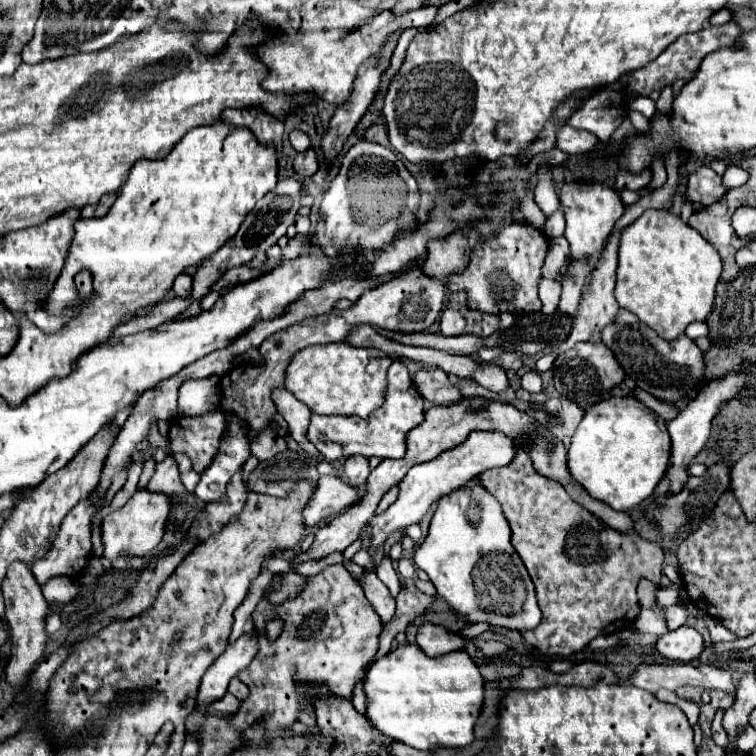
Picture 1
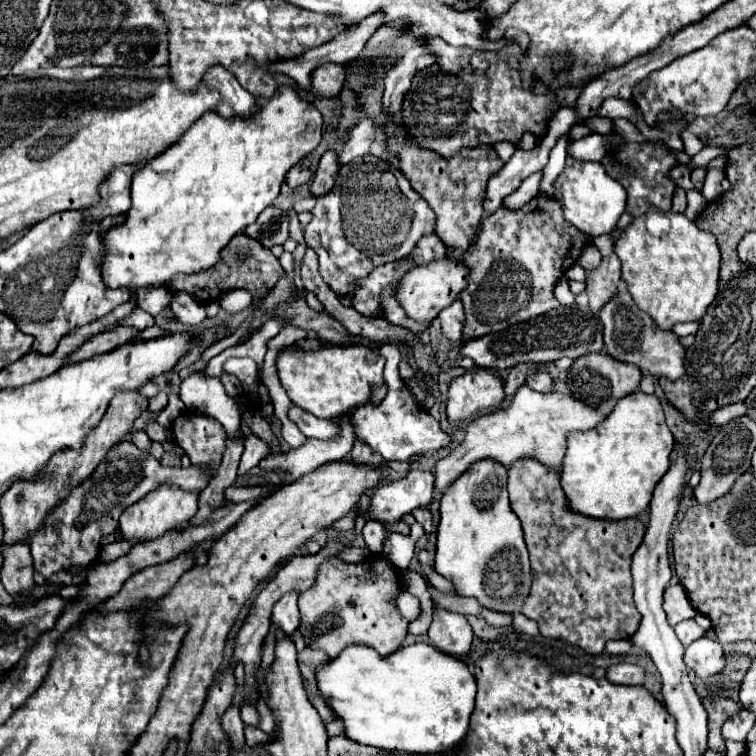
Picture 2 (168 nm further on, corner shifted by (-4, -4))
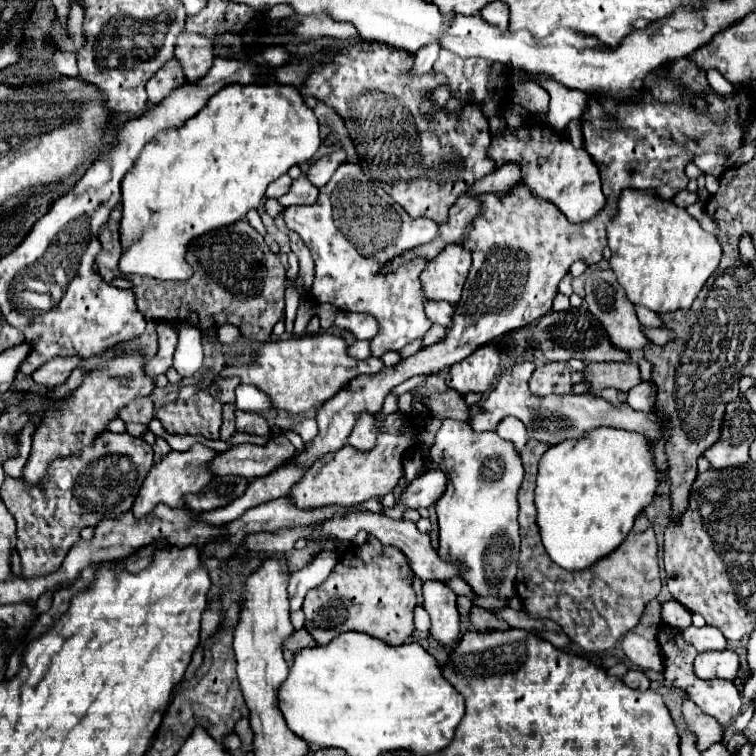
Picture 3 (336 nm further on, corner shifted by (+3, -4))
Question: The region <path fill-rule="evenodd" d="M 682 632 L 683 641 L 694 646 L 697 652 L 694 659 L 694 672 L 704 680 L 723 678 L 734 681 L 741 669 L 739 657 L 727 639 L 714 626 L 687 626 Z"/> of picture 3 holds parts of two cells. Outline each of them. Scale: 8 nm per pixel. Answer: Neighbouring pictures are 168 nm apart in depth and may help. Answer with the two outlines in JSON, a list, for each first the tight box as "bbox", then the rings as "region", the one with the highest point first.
[{"bbox":[681,625,729,653],"region":[[[691,625],[681,632],[683,641],[694,646],[699,653],[706,650],[722,651],[729,648],[729,643],[724,634],[722,634],[722,631],[714,626],[705,625],[696,628],[696,626]]]},{"bbox":[694,648,741,681],"region":[[[734,648],[726,650],[706,650],[697,654],[694,659],[694,672],[698,678],[704,680],[723,678],[734,681],[741,669],[739,657]]]}]

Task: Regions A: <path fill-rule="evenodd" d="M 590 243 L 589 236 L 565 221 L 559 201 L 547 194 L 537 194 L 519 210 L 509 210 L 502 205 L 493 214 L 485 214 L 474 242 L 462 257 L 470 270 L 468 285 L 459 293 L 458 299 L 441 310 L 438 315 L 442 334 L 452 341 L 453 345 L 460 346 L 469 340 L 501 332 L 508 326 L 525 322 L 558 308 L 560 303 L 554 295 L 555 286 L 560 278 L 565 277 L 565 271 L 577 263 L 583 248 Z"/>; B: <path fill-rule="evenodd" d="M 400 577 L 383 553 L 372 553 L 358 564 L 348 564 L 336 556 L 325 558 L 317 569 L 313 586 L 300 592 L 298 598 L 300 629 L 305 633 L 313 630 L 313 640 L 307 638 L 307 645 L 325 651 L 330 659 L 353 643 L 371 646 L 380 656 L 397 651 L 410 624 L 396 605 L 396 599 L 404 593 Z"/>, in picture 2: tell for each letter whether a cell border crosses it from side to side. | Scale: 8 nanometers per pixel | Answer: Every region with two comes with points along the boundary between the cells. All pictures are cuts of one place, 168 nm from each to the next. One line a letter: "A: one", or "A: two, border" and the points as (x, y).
A: two, border (458, 298), (462, 303), (464, 321), (457, 344)
B: one

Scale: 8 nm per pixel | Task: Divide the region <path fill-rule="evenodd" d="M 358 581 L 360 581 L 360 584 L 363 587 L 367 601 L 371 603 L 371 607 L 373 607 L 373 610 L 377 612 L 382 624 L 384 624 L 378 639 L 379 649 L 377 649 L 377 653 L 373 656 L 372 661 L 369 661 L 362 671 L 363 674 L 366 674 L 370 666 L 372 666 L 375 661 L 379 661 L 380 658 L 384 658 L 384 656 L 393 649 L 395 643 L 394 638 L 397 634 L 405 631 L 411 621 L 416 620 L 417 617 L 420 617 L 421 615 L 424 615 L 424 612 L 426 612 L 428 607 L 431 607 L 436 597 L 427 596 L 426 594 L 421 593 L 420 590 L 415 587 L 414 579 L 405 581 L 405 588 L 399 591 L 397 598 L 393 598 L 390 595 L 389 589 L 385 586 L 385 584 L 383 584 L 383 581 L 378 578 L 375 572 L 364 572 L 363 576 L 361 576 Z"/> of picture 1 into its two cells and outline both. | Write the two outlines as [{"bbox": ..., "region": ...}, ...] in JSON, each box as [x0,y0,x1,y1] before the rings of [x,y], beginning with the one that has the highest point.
[{"bbox":[358,572,396,624],"region":[[[364,572],[358,579],[363,587],[367,601],[371,603],[373,610],[377,612],[382,624],[391,621],[396,612],[396,602],[390,595],[389,589],[381,581],[375,572]]]},{"bbox":[362,579,436,674],"region":[[[414,579],[405,582],[405,588],[399,591],[397,598],[394,598],[396,602],[395,615],[393,615],[390,622],[384,624],[378,639],[379,649],[377,649],[377,653],[373,656],[372,661],[369,661],[369,663],[365,665],[362,671],[363,674],[366,674],[375,661],[384,658],[384,656],[393,649],[395,643],[394,638],[397,634],[405,631],[411,621],[424,615],[426,609],[431,607],[433,601],[436,599],[436,597],[421,593],[420,590],[415,587]]]}]

